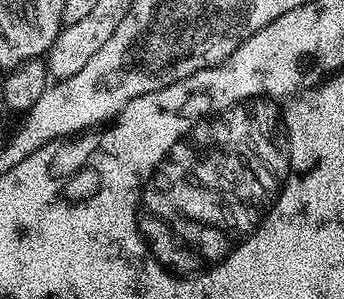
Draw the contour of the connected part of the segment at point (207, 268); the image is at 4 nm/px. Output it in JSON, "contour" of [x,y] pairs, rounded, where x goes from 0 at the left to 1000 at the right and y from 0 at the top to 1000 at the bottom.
{"contour":[[[718,308],[718,321],[672,321],[672,348],[648,348],[648,361],[613,361],[613,375],[567,388],[474,495],[474,522],[439,548],[439,575],[404,602],[404,642],[392,642],[392,776],[404,776],[404,816],[427,829],[427,856],[462,883],[462,910],[485,910],[497,936],[578,936],[578,923],[648,896],[706,816],[730,816],[765,776],[765,749],[811,696],[823,642],[869,589],[858,575],[846,441],[858,428],[834,415],[834,361],[823,361],[811,321],[788,321],[788,308]]]}

